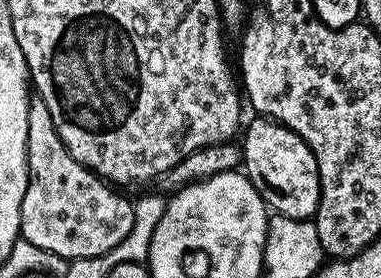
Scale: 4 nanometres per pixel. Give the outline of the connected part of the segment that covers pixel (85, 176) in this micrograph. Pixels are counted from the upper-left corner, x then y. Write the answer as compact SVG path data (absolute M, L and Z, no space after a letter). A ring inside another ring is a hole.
M40 99L29 103L27 151L29 178L21 208L21 237L24 241L72 262L81 257L102 256L126 239L132 229L134 202L116 193L112 184L106 183L69 154L53 125L47 103Z

